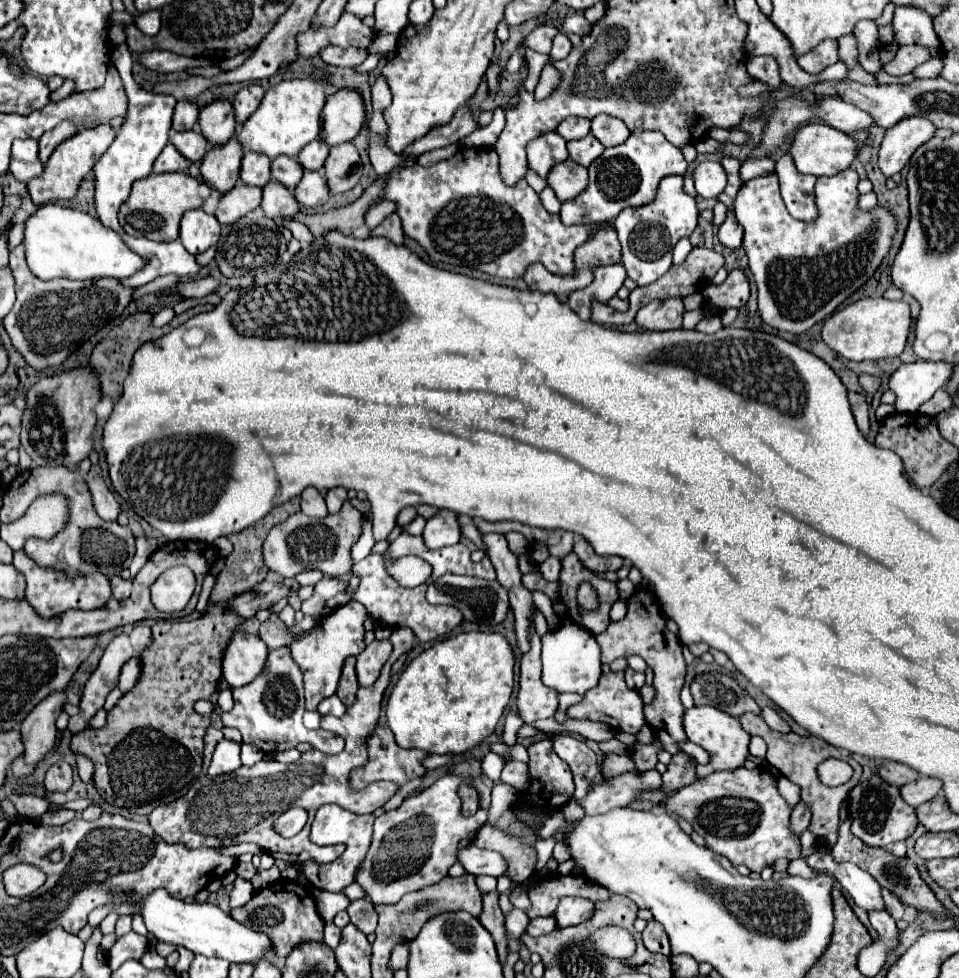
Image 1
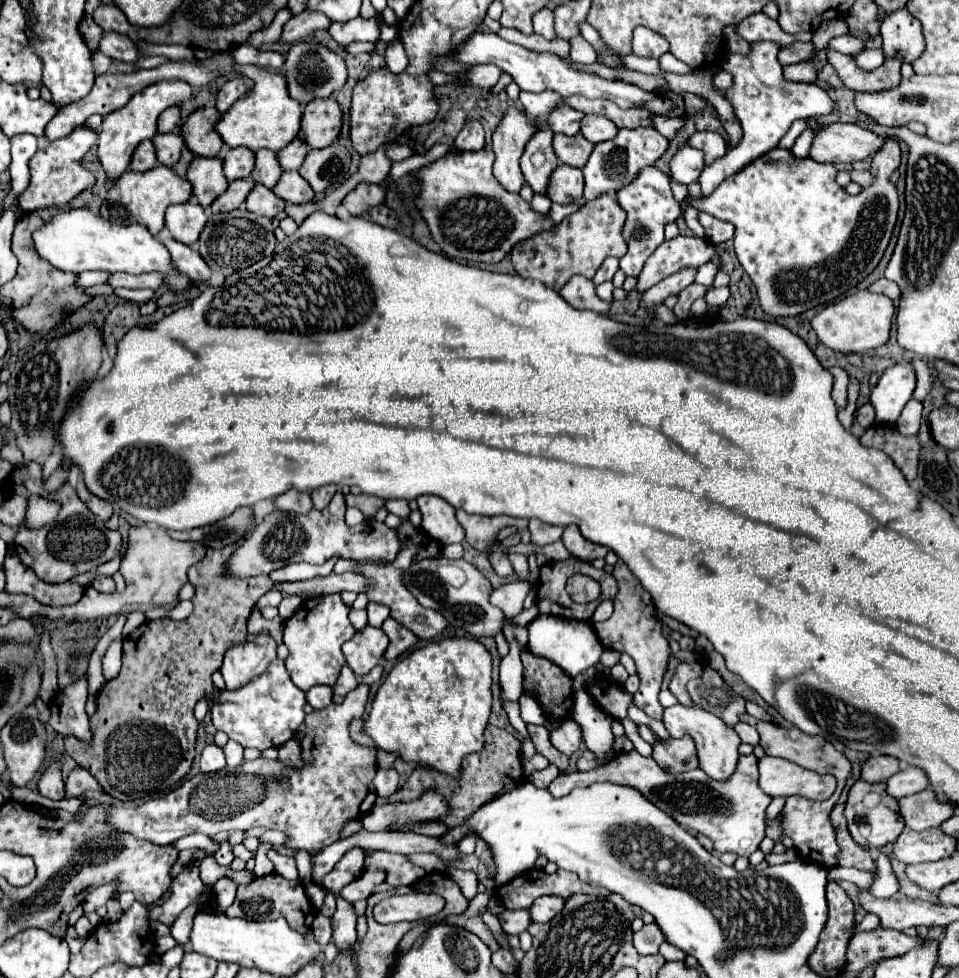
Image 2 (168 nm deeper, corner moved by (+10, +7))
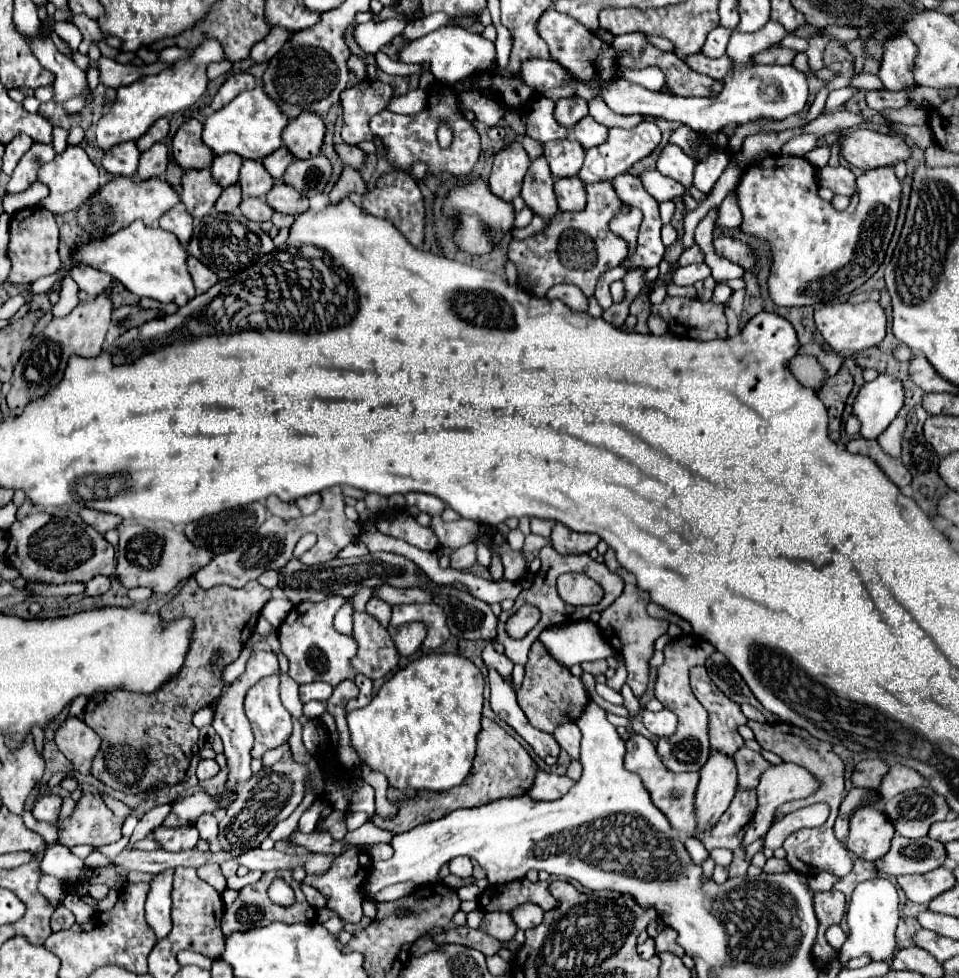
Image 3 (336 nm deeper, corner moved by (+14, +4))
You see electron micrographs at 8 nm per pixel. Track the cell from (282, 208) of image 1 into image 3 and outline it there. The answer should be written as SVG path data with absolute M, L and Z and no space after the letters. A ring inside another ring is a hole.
M246 197L242 203L240 203L240 211L246 219L250 221L256 221L256 223L264 223L264 221L270 221L274 209L270 209L270 205L260 199L260 197Z

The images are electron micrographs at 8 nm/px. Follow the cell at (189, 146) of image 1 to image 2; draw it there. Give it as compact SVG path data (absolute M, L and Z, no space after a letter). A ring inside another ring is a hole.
M156 134L152 138L152 142L154 142L154 148L156 148L158 164L172 168L178 162L180 150L184 146L180 134Z

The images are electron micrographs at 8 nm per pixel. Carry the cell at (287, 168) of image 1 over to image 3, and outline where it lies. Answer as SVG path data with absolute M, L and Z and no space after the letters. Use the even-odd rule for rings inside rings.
M246 159L240 169L240 187L244 197L264 197L274 185L274 179L262 165L262 161Z

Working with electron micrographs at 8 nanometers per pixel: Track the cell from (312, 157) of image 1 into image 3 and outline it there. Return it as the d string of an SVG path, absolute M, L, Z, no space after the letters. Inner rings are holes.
M280 147L280 149L276 149L274 153L270 153L262 163L264 163L264 167L268 169L268 173L270 173L276 181L280 181L280 179L282 179L282 173L286 171L286 167L288 167L292 161L294 161L294 155L292 155L286 147Z

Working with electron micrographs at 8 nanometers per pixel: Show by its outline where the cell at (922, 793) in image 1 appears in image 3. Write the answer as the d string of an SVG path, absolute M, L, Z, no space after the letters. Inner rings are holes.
M892 765L890 771L882 779L878 793L882 795L882 799L890 799L890 797L896 797L898 793L918 789L924 783L926 783L926 779L922 775L918 775L914 769L904 767L904 765Z

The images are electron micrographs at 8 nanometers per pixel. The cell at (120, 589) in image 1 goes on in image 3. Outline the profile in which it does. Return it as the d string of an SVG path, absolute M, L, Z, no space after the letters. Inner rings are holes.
M98 575L86 583L86 595L90 595L90 597L104 595L108 589L110 589L110 579L104 575Z

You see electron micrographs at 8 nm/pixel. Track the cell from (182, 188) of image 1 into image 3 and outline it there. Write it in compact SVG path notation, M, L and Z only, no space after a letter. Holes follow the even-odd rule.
M116 177L108 181L100 193L94 193L80 209L78 209L78 223L88 231L90 237L100 239L104 235L112 235L120 231L122 227L130 225L136 219L142 219L148 227L156 225L158 219L172 209L180 197L176 191L162 179L146 179L146 181L134 181L130 177Z

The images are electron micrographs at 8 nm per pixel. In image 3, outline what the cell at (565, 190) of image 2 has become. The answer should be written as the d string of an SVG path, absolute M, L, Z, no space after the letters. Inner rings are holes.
M564 177L554 181L554 193L560 211L580 211L586 207L584 183L578 177Z

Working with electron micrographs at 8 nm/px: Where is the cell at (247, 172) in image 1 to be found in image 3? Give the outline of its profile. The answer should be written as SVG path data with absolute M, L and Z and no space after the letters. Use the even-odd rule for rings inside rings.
M236 153L218 155L218 157L214 157L214 163L212 163L212 177L222 187L230 187L238 181L240 167L242 167L242 157L238 157Z

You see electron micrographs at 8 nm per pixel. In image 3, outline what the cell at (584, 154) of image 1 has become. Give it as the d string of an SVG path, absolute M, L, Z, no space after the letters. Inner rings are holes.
M558 139L544 145L544 155L550 163L554 177L578 175L584 163L584 147L574 139Z

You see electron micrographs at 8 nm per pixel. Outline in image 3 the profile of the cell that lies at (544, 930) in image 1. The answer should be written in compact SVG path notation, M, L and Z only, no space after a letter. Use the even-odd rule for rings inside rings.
M484 913L482 919L482 931L486 931L488 935L496 937L498 941L506 943L510 939L514 939L518 927L514 925L514 919L510 919L510 913Z

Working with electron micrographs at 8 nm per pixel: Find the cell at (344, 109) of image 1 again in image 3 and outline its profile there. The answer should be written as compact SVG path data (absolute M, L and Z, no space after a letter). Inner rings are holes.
M300 113L284 129L284 145L298 159L310 159L320 153L326 135L324 119L316 113Z

